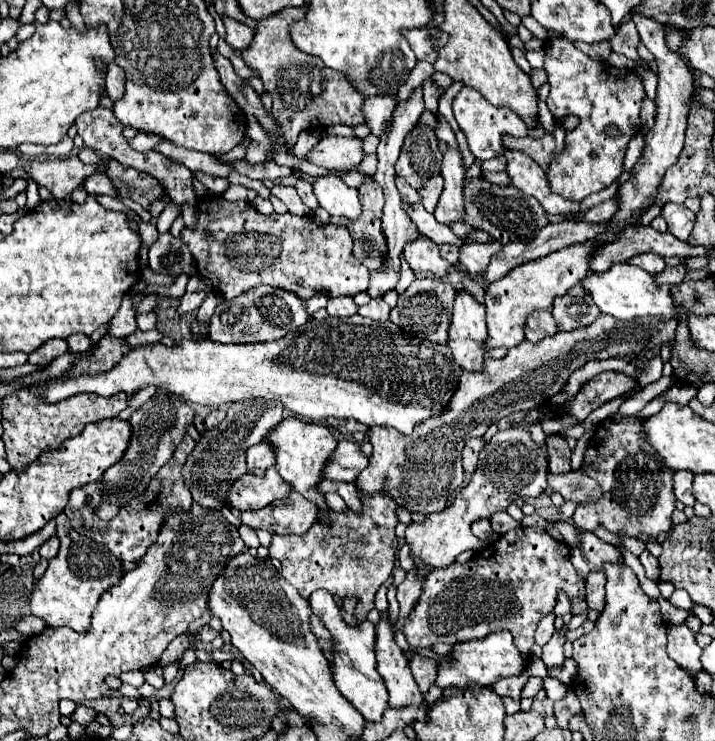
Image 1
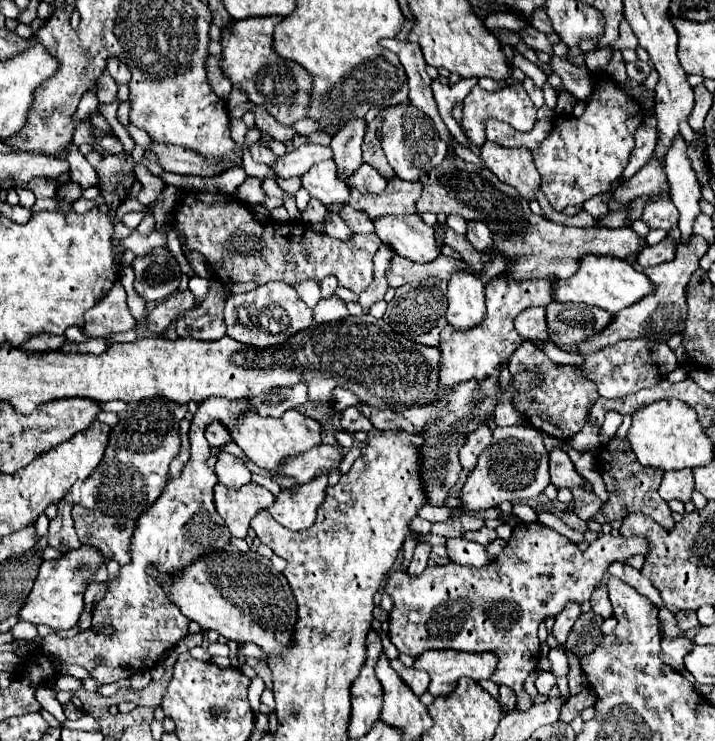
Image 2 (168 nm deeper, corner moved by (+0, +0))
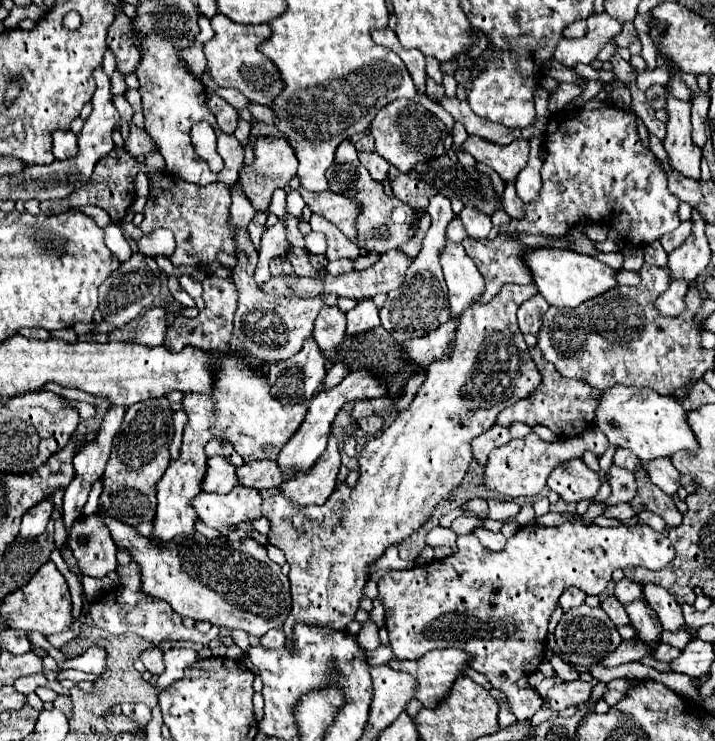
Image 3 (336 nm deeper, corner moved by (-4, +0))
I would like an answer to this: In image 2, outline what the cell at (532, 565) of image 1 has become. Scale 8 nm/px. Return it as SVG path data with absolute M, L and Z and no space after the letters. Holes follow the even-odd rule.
M519 522L513 528L509 542L505 544L505 550L483 568L449 562L443 566L425 568L421 576L409 576L407 572L401 570L393 572L385 582L385 592L391 594L395 602L395 608L389 612L389 624L391 624L389 638L399 648L399 652L411 656L419 656L425 650L443 650L443 648L465 650L465 652L483 652L483 650L497 652L499 666L497 672L491 676L491 680L495 684L511 686L517 694L519 710L527 710L531 706L531 700L523 690L523 682L539 666L539 658L541 658L539 638L537 638L539 624L545 618L559 614L559 610L563 610L567 602L577 602L577 604L587 602L595 586L599 586L611 562L627 560L629 556L635 554L647 556L647 552L649 552L649 544L645 538L641 536L623 538L613 534L599 534L599 538L591 542L585 552L581 552L569 538L557 534L555 530L539 522L533 524Z

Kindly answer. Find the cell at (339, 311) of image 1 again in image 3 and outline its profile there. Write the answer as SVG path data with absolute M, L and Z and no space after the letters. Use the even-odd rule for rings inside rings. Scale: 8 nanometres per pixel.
M323 306L315 318L313 338L325 352L327 362L335 360L335 354L343 344L343 336L345 336L345 312L341 312L335 306Z

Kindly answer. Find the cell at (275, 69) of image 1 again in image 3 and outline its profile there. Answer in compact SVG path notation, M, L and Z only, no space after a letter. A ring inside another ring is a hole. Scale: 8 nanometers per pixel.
M215 14L211 18L211 26L215 30L215 36L203 44L203 50L207 58L207 72L213 78L213 82L217 86L237 88L249 100L267 106L283 90L283 80L279 76L279 70L271 62L267 62L267 58L257 50L257 46L271 36L271 28L267 24L257 24L257 26L235 24L223 14Z

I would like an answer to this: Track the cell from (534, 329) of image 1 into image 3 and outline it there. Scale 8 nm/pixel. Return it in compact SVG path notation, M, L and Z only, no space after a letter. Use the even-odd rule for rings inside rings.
M535 294L527 302L519 306L517 318L519 318L519 330L523 334L537 334L541 328L541 316L547 312L549 304L543 296Z

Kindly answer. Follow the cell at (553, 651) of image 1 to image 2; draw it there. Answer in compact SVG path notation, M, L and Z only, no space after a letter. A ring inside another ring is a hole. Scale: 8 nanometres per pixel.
M571 602L571 604L567 604L567 608L557 616L555 626L553 626L553 636L557 638L559 646L563 646L563 642L567 640L567 634L571 632L571 626L573 626L575 620L579 618L579 614L581 614L581 606L575 604L575 602Z

